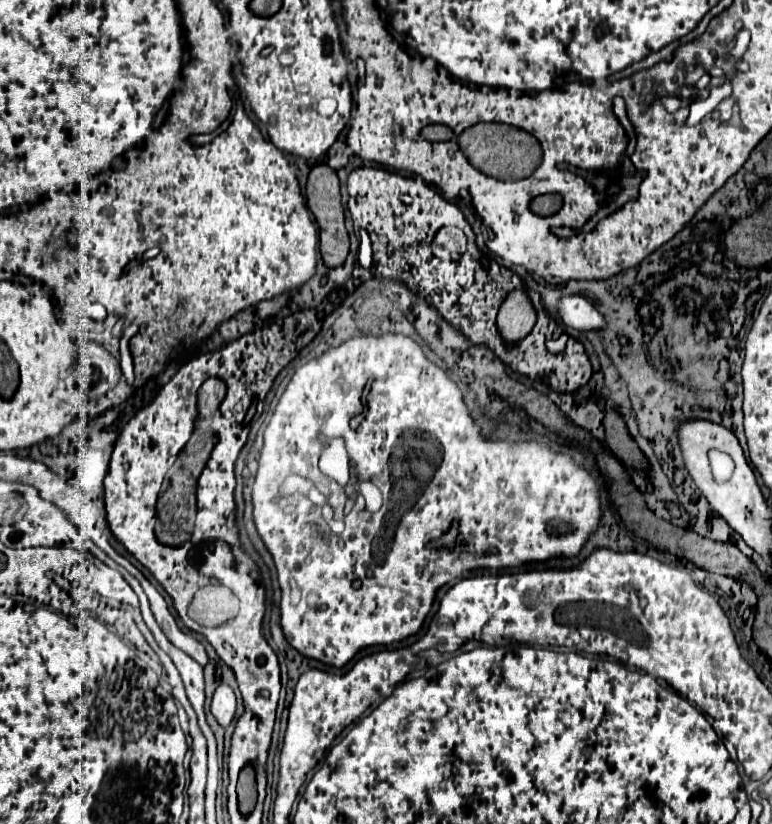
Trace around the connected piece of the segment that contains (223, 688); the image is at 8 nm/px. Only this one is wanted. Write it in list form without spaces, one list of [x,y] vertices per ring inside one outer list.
[[[221,683],[215,689],[213,701],[211,701],[211,713],[219,721],[221,727],[227,727],[235,715],[235,693],[227,683]]]

